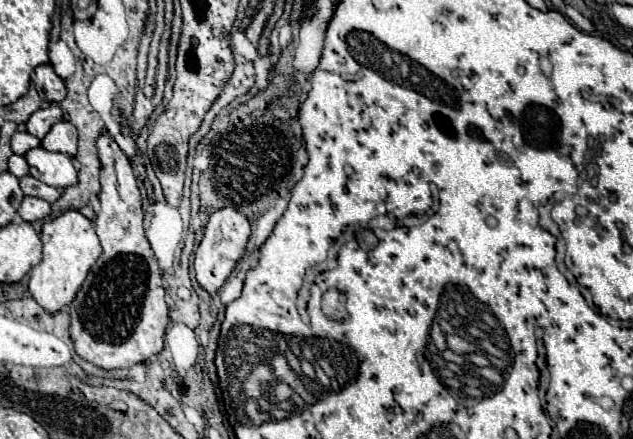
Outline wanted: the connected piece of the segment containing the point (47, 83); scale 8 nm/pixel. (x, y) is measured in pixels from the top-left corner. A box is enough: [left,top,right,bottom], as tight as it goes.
[33,64,65,102]

